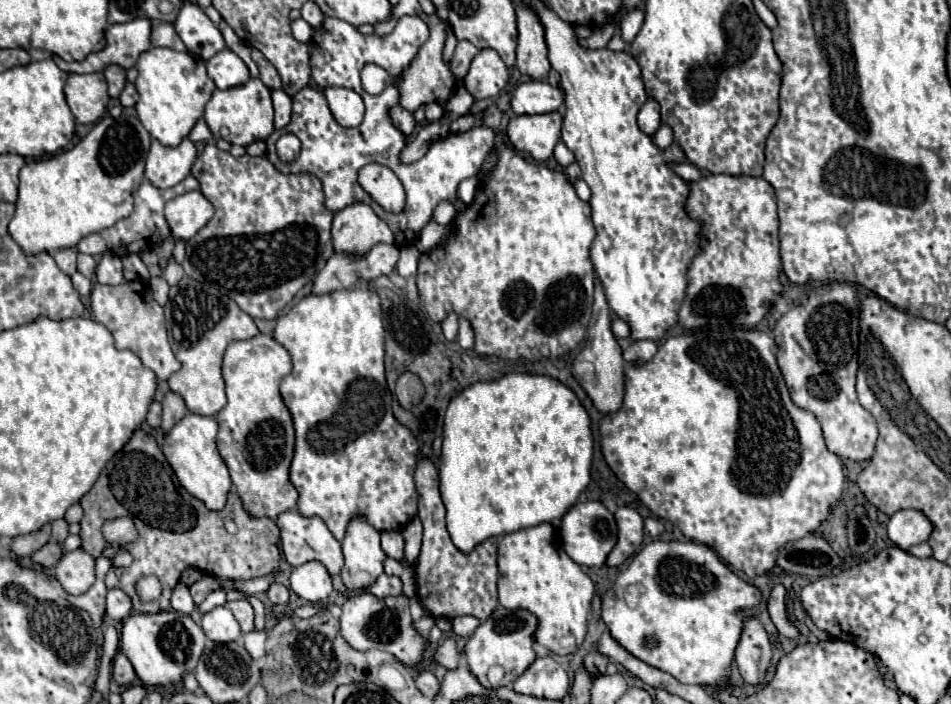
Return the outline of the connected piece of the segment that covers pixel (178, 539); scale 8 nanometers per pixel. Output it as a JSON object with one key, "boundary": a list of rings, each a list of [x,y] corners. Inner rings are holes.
{"boundary":[[[137,429],[131,441],[105,465],[93,489],[81,499],[81,507],[85,511],[79,533],[83,539],[81,549],[93,557],[99,557],[105,547],[105,539],[101,535],[103,521],[117,515],[129,515],[135,521],[139,539],[127,545],[129,553],[133,555],[133,565],[117,569],[117,577],[119,589],[123,589],[133,599],[133,611],[137,613],[169,611],[171,591],[185,567],[197,567],[203,573],[223,579],[255,579],[279,569],[281,551],[275,545],[279,541],[279,529],[275,521],[267,517],[251,517],[243,509],[243,503],[235,491],[229,495],[227,507],[223,511],[205,509],[201,501],[191,497],[179,485],[153,435],[147,435],[141,429]],[[147,493],[151,493],[151,497]],[[227,519],[235,523],[235,533],[227,531]],[[149,523],[153,523],[153,527]],[[143,575],[159,577],[163,585],[163,595],[159,601],[139,601],[135,593],[135,581]]]}

